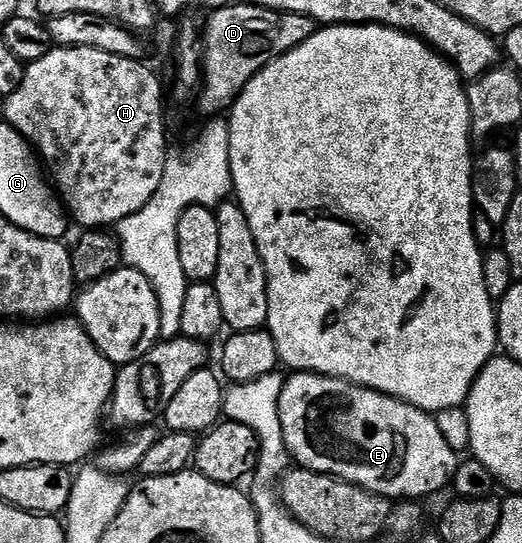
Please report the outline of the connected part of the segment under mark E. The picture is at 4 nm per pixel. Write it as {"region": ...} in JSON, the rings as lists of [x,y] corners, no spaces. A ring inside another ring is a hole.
{"region":[[[291,372],[286,377],[286,382],[280,395],[278,404],[280,411],[280,423],[284,427],[284,439],[286,448],[289,449],[291,458],[301,468],[311,469],[317,473],[327,473],[330,477],[337,477],[340,481],[347,481],[353,485],[359,485],[362,489],[367,489],[373,493],[379,493],[382,497],[391,499],[422,499],[418,497],[430,497],[433,493],[438,493],[442,488],[451,484],[454,470],[460,464],[459,454],[448,447],[448,443],[440,435],[440,430],[436,427],[433,416],[424,409],[417,409],[414,405],[409,405],[407,401],[401,401],[398,397],[390,397],[386,393],[377,393],[375,389],[366,389],[362,385],[354,385],[351,381],[342,381],[338,377],[326,377],[323,373],[300,373]]]}

